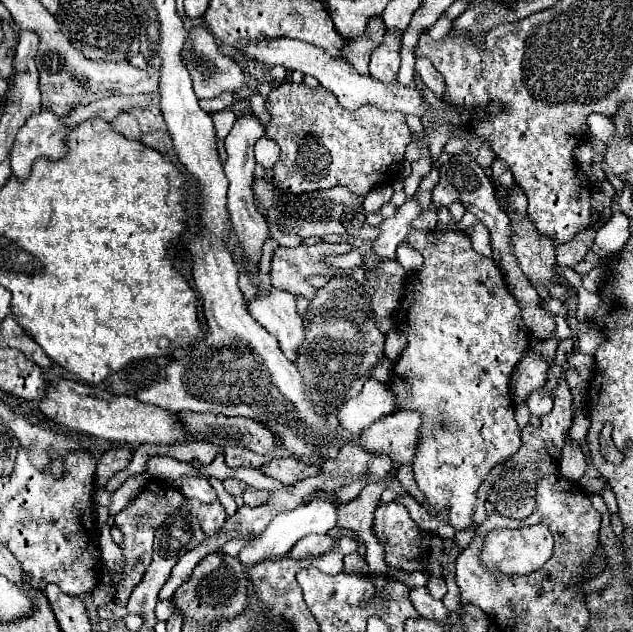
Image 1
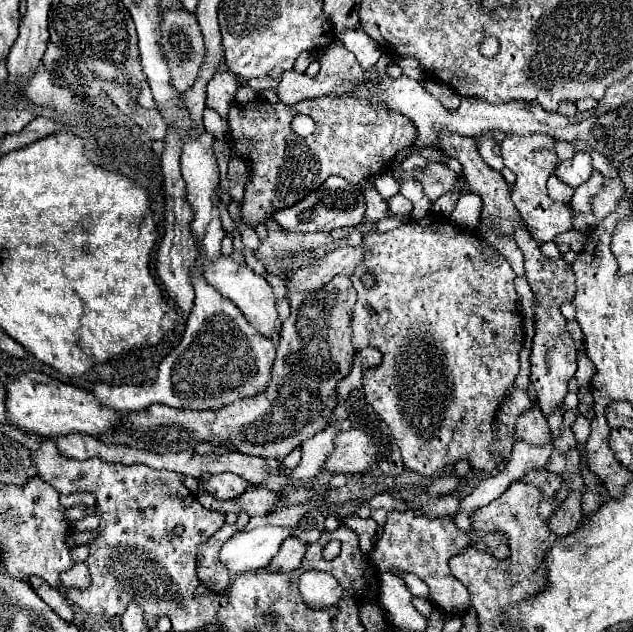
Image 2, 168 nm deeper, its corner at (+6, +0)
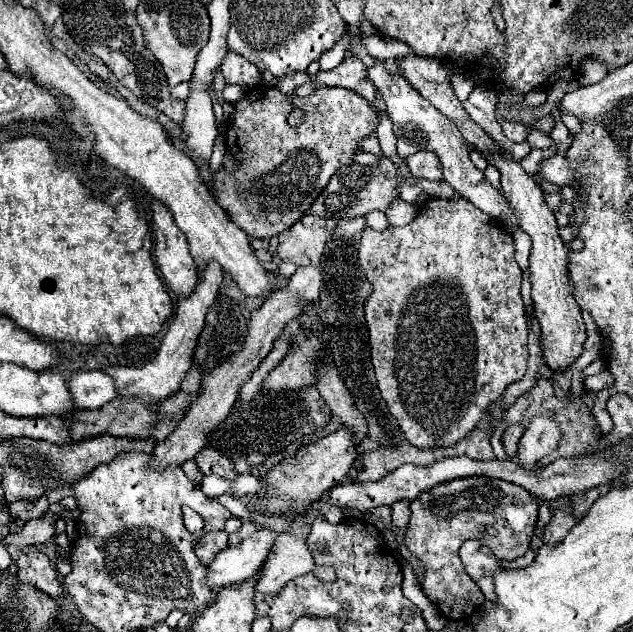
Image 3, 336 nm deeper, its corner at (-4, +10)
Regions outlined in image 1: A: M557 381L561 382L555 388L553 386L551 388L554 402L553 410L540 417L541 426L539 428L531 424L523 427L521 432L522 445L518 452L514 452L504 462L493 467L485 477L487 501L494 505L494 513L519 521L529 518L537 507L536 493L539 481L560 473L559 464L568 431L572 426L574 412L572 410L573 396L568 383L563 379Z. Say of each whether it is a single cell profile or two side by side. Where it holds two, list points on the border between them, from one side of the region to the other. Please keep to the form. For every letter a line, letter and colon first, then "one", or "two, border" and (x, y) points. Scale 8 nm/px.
A: one

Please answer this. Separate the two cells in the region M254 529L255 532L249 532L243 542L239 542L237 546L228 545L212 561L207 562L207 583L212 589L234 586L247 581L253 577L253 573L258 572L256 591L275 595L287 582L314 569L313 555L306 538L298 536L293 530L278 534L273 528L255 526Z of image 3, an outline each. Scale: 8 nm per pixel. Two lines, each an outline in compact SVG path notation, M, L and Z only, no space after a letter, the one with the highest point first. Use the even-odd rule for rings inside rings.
M255 526L255 532L249 532L247 538L243 542L239 542L237 546L227 546L223 551L219 551L215 558L207 562L207 583L211 585L212 589L221 589L221 587L234 586L243 581L247 581L253 577L253 573L262 569L265 559L268 558L269 552L274 547L274 541L278 536L273 528L264 528Z
M293 530L279 533L262 569L258 570L256 591L275 595L287 582L311 572L314 567L306 538L298 536Z

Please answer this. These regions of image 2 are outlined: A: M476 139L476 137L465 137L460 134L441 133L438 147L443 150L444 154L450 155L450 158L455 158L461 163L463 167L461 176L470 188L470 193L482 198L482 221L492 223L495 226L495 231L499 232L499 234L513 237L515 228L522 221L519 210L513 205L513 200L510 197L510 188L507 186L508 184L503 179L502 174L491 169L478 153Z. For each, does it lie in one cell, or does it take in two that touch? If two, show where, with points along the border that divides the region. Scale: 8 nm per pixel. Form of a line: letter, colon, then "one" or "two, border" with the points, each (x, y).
A: one

